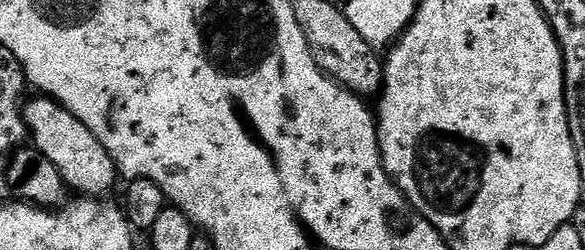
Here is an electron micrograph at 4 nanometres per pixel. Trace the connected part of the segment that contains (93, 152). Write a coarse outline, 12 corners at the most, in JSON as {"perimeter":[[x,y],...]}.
{"perimeter":[[49,96],[24,106],[32,145],[71,191],[106,193],[120,175],[104,144]]}

